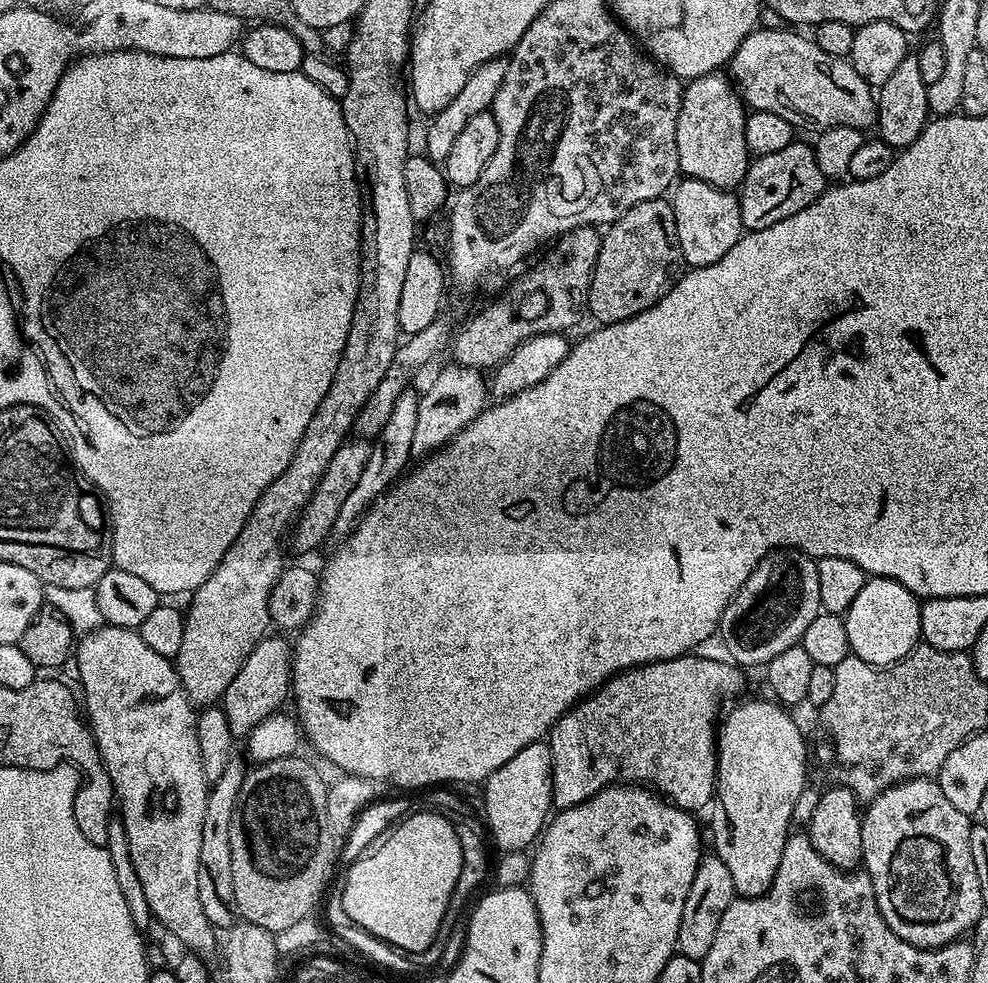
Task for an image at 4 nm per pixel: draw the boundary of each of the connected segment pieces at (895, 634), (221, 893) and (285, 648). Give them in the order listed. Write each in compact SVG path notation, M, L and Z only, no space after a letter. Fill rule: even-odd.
M885 576L865 579L858 598L850 602L848 611L843 613L846 638L851 655L862 658L862 662L884 668L896 664L910 650L921 643L920 635L921 601L902 582L894 582Z
M240 758L226 762L226 770L217 780L211 781L206 798L206 818L202 821L202 854L198 866L198 894L202 898L202 910L217 930L228 930L238 920L234 902L234 869L230 867L230 822L234 818L236 803L240 800L242 782L250 768Z
M269 634L250 650L246 662L242 662L242 670L234 674L234 682L226 686L222 697L222 707L226 714L226 722L230 722L233 737L244 738L266 717L281 711L280 704L290 696L292 686L293 649L283 640L283 635Z

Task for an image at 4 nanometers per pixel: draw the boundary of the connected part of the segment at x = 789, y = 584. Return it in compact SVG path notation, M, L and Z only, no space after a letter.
M777 548L768 552L750 578L742 582L722 614L718 636L724 639L725 650L737 665L766 666L774 654L797 647L802 634L806 634L806 626L821 611L816 560L797 548Z

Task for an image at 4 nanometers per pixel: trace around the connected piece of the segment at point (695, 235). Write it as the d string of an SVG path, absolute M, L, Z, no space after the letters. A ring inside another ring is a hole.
M684 178L675 185L670 203L678 226L678 246L682 246L682 258L689 269L718 262L718 258L722 258L746 231L735 191L719 188L710 182Z

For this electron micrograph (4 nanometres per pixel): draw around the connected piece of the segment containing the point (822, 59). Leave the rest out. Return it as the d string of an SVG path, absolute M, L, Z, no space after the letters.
M757 27L738 46L730 61L731 79L734 81L745 105L754 112L769 112L782 114L786 122L790 122L797 129L816 128L823 130L834 126L854 126L861 130L877 123L876 98L873 85L866 83L862 74L854 70L854 66L845 57L826 54L822 46L818 46L815 39L799 36L799 31L784 30L779 27Z

